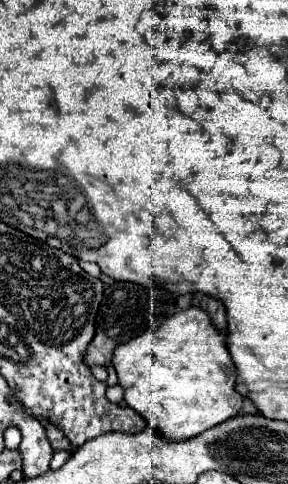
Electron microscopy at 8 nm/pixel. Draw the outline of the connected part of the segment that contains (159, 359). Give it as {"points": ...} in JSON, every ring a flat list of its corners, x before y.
{"points":[[190,307,186,311,174,313,160,327,150,329,124,345,118,345,114,349,112,365,118,375,118,385,124,389,124,401,130,409,138,411,146,419,148,427,156,429,168,441,184,441,196,437,198,433,236,417,242,407,242,397,234,389,236,369,224,339,226,335,212,325,208,313,204,313,200,307]]}

